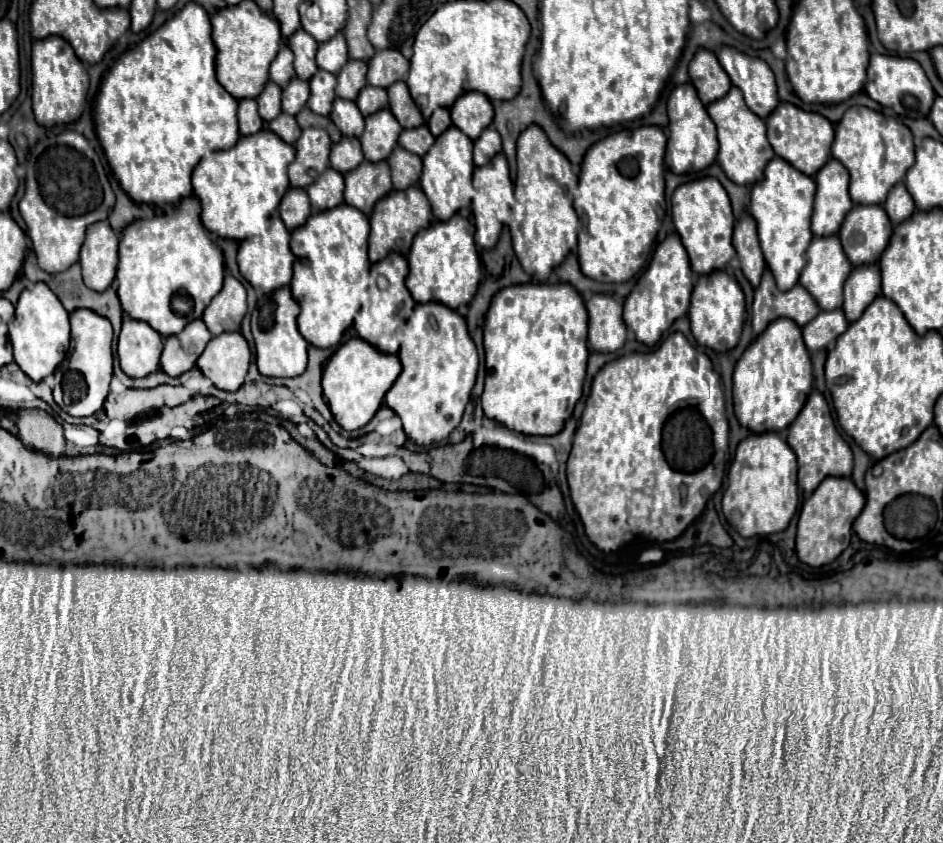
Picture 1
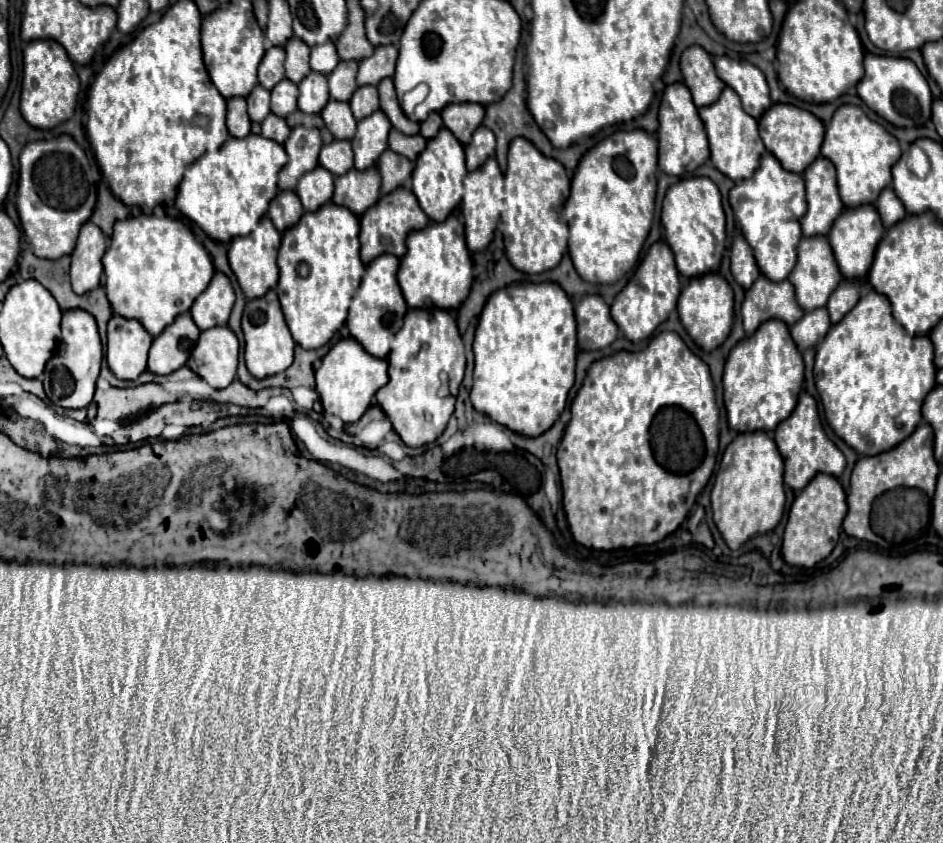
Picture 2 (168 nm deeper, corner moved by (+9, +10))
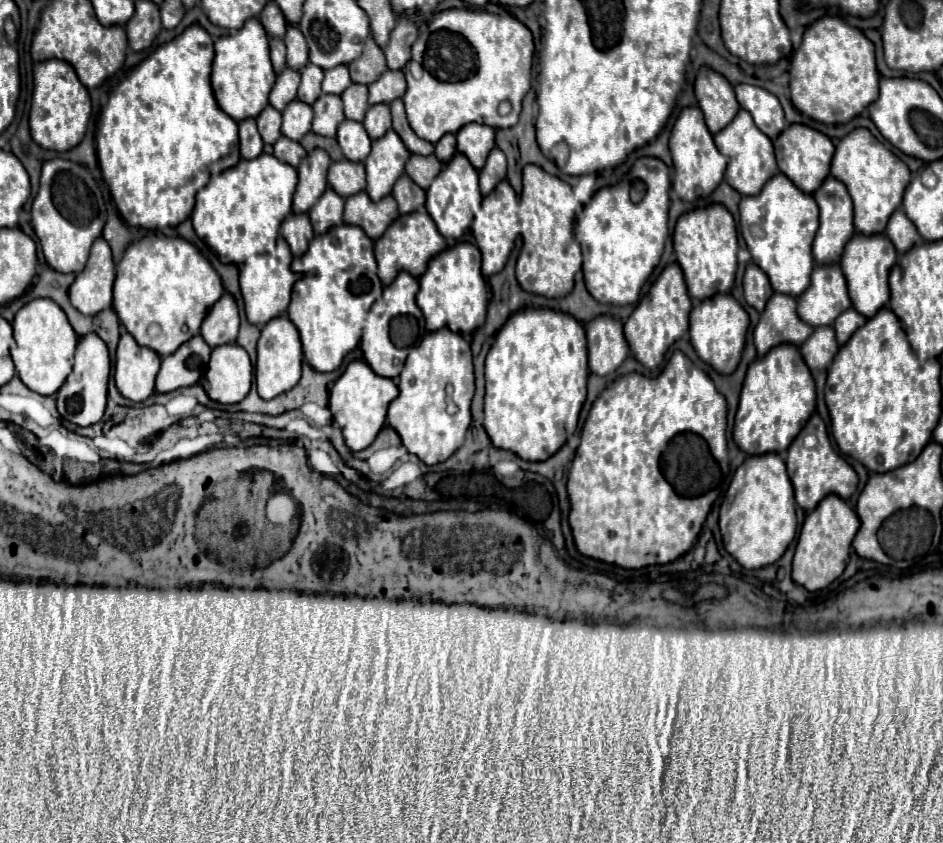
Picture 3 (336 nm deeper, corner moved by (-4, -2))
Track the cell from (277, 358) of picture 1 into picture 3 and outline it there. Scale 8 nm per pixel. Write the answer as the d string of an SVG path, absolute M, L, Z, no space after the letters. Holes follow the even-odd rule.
M278 316L270 320L260 334L258 340L258 360L256 360L256 386L258 394L264 400L276 398L282 392L292 390L300 380L300 368L302 368L302 344L300 336L296 332L296 326L288 320L288 316Z

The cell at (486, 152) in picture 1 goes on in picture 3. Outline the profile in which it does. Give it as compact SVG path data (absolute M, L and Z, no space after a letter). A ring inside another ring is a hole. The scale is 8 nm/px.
M494 148L486 160L486 166L480 170L482 196L488 196L488 192L492 192L492 188L496 188L496 184L504 178L506 178L506 156L502 150Z

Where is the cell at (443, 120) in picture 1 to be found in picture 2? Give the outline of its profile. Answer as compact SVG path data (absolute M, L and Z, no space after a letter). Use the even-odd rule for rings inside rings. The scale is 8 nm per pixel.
M431 112L431 116L427 116L427 120L421 122L421 134L425 138L433 138L441 130L441 126L443 126L443 122L441 122L439 112Z

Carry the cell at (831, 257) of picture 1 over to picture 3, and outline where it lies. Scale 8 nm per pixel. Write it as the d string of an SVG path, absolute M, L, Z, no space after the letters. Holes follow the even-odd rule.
M816 264L812 272L812 284L802 296L796 298L796 304L796 312L806 324L812 324L814 328L834 324L836 316L852 306L840 266Z

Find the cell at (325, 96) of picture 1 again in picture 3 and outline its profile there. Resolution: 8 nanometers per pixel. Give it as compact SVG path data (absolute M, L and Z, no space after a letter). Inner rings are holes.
M322 94L314 104L314 120L312 120L312 132L320 136L336 136L336 128L346 118L340 96L334 94Z

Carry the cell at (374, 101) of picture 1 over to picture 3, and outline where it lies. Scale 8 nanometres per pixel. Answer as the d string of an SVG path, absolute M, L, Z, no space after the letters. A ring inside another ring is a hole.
M386 104L370 106L370 110L366 112L366 118L364 118L362 124L364 124L368 136L372 140L378 140L392 126L392 122L390 122L390 108Z

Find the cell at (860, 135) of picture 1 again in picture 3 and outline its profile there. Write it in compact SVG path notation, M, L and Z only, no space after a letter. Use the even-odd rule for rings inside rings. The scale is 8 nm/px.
M856 128L838 142L830 174L848 188L854 202L856 232L884 232L888 216L900 208L904 190L912 178L908 166L888 148L884 148L884 144L880 144L866 128Z

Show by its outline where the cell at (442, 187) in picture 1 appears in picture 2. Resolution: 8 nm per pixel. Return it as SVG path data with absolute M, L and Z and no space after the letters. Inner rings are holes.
M441 128L439 134L431 140L427 140L427 148L419 154L419 158L415 160L415 170L413 170L413 194L419 200L419 206L425 210L425 214L439 222L445 220L451 210L460 207L464 194L464 179L467 176L467 168L465 168L465 152L463 152L463 144L459 144L459 140L453 136L451 130Z

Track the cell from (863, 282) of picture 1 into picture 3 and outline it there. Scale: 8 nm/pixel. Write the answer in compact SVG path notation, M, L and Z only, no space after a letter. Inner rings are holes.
M848 308L848 312L842 312L834 324L838 344L844 346L850 340L850 336L856 332L856 328L860 328L864 324L866 324L866 318L862 314L858 314L854 308Z

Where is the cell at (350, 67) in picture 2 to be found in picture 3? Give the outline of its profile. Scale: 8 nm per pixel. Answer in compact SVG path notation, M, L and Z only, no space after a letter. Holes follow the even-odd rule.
M350 84L342 94L342 102L344 102L346 118L362 122L368 108L370 108L370 104L368 104L368 86Z

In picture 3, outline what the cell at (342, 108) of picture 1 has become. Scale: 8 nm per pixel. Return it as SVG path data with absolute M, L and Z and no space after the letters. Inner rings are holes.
M344 120L338 126L336 140L342 148L344 158L352 160L352 162L364 162L368 152L370 152L370 144L372 144L364 126L360 122L354 122L354 120Z

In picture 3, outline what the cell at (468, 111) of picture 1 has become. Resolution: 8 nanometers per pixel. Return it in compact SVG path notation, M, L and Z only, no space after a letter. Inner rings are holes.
M466 124L460 128L456 138L458 152L464 154L476 170L484 168L488 152L494 148L494 130L484 124Z

